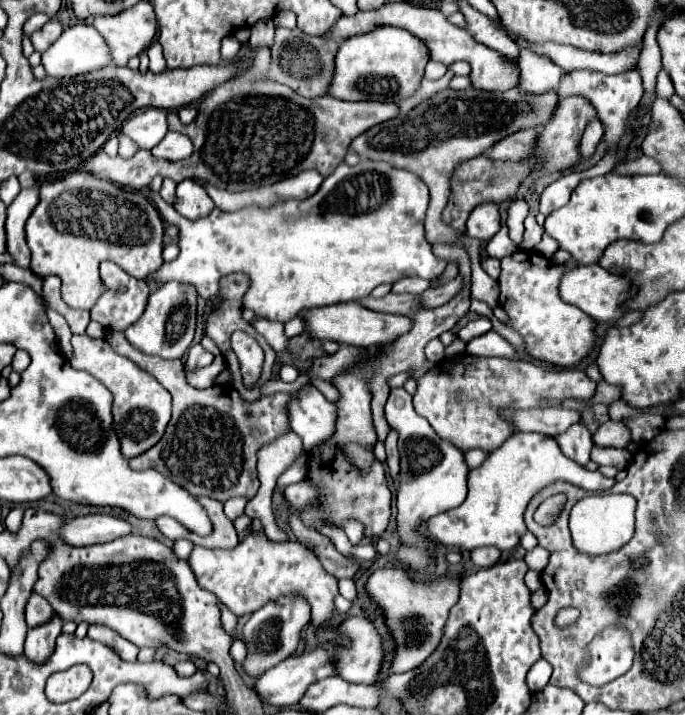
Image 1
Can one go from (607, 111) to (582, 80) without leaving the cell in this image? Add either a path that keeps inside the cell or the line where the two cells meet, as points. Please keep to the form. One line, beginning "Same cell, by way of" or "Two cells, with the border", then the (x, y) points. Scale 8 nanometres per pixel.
Same cell, by way of (593, 95)

